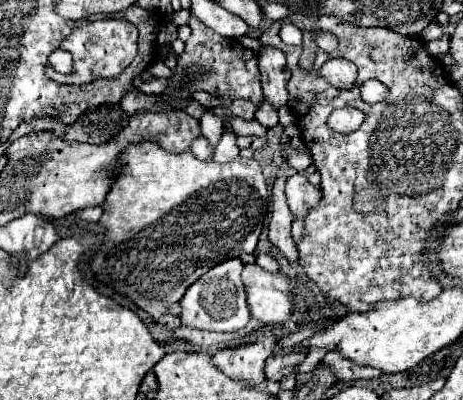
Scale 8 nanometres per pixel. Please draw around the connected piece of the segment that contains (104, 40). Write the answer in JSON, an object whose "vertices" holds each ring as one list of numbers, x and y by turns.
{"vertices":[[117,19,91,21,73,29,73,33,61,45,73,55,75,71,71,74,62,74,47,67,45,75,59,85,83,85,99,77,117,77,138,54,138,30,135,25]]}

